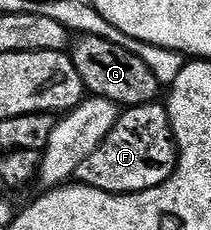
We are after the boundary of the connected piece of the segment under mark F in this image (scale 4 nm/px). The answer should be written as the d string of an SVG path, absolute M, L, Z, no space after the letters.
M161 102L145 103L139 107L131 107L123 110L118 116L118 123L108 137L87 157L76 169L74 179L84 184L85 187L107 191L113 195L134 195L137 191L147 191L153 187L159 187L164 181L170 179L178 165L179 144L174 141L174 130L170 127L170 113Z

